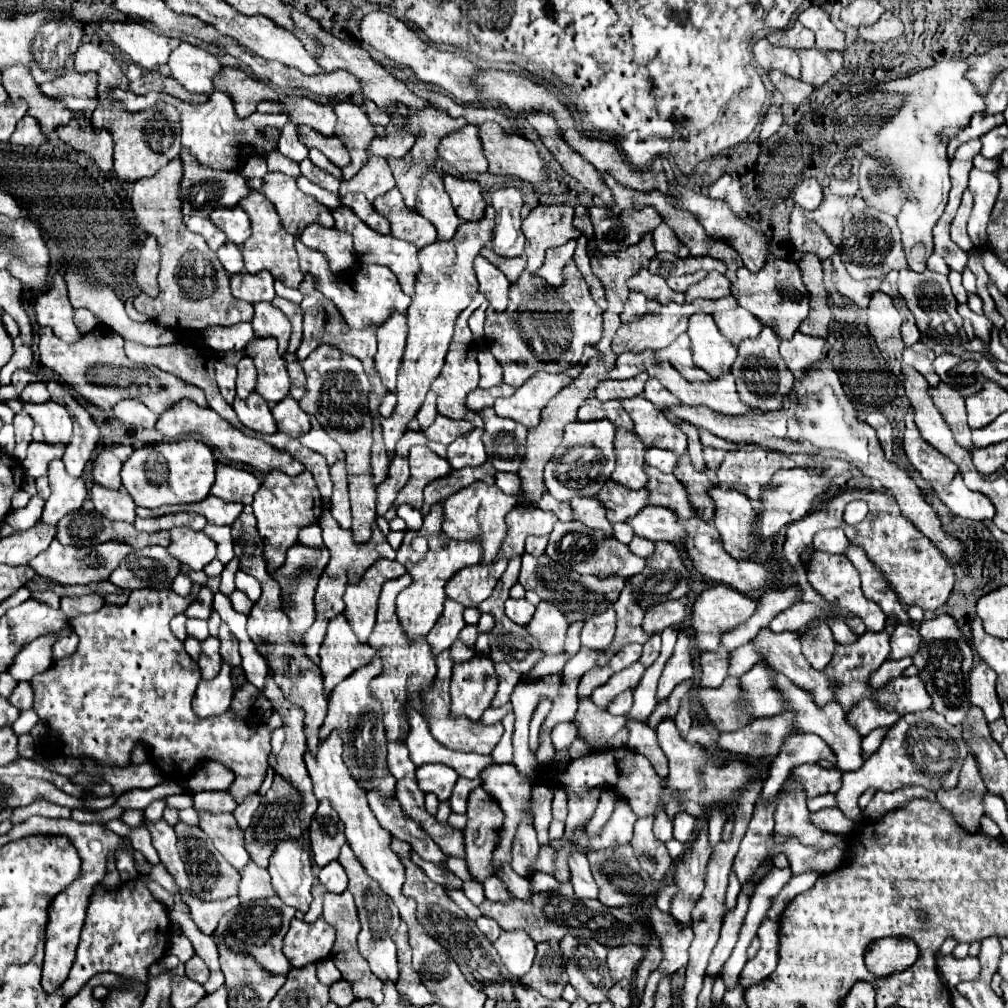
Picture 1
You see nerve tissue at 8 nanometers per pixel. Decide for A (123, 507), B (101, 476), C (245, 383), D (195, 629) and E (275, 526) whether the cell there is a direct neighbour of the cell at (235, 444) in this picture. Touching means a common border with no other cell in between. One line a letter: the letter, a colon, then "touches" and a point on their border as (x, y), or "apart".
A: apart
B: apart
C: apart
D: apart
E: touches (283, 472)

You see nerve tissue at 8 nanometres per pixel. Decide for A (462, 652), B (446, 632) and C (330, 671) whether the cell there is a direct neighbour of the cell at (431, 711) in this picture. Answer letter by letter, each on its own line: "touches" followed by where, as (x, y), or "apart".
A: touches (451, 656)
B: touches (442, 651)
C: apart

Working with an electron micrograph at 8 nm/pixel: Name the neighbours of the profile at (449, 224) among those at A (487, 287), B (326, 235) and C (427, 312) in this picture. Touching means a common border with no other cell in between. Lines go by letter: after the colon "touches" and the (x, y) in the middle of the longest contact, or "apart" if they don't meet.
A: apart
B: apart
C: touches (453, 234)

